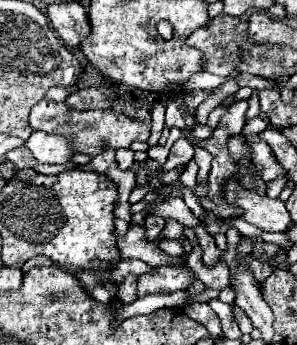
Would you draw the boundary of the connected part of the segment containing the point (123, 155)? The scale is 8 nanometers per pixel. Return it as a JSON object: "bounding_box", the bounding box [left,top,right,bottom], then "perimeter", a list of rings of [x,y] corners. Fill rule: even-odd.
{"bounding_box":[116,148,134,170],"perimeter":[[[130,148],[119,149],[116,152],[116,164],[122,168],[122,170],[128,170],[134,162],[134,152]]]}

